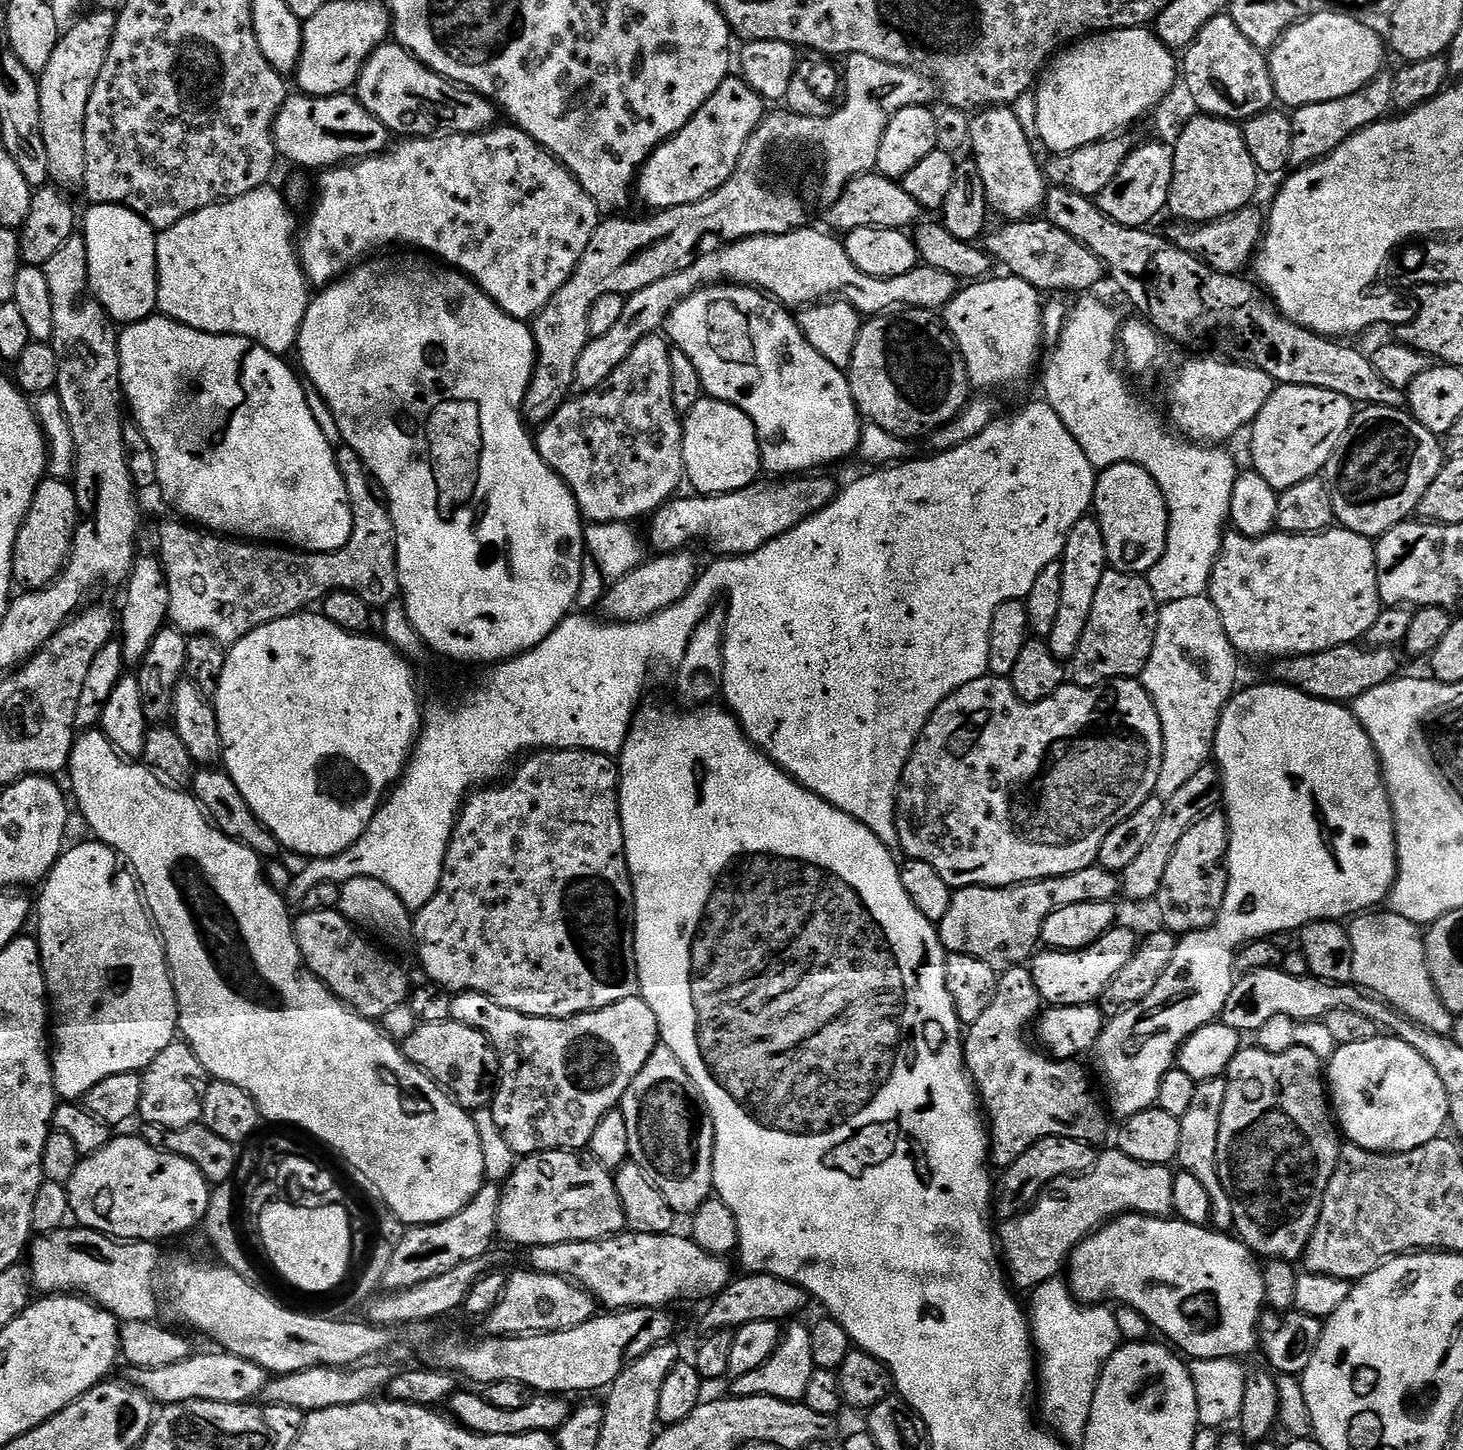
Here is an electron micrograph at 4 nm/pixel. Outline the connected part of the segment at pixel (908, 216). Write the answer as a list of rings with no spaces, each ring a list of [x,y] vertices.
[[[875,170],[850,181],[846,190],[842,190],[838,202],[834,202],[826,212],[829,224],[827,227],[829,229],[837,228],[837,230],[832,230],[840,234],[847,234],[863,228],[908,230],[921,223],[922,216],[920,215],[922,215],[920,204],[914,202],[914,198],[910,198],[910,194],[906,194],[903,183],[886,178]]]

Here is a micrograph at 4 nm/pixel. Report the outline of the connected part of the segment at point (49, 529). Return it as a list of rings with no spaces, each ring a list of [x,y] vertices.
[[[46,478],[34,494],[34,502],[18,530],[18,538],[12,555],[12,575],[17,585],[25,584],[28,590],[47,588],[60,577],[68,556],[72,552],[72,540],[81,521],[76,489],[68,480]]]

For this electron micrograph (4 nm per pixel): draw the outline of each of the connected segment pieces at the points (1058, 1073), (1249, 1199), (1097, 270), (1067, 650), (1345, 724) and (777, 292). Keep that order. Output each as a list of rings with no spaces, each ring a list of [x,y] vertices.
[[[1031,967],[1006,968],[1000,972],[994,1003],[980,1015],[978,1022],[967,1025],[964,1032],[964,1064],[980,1093],[990,1133],[990,1164],[996,1170],[1006,1169],[1018,1162],[1018,1158],[1022,1158],[1030,1146],[1042,1142],[1042,1138],[1078,1138],[1078,1142],[1100,1146],[1108,1136],[1110,1116],[1101,1097],[1100,1100],[1096,1097],[1087,1070],[1075,1059],[1058,1060],[1028,1041],[1029,1029],[1037,1023],[1041,1011],[1042,1001]]]
[[[1255,1046],[1241,1047],[1237,1056],[1230,1062],[1226,1079],[1226,1102],[1222,1102],[1222,1118],[1218,1126],[1218,1178],[1222,1178],[1222,1186],[1234,1206],[1234,1232],[1244,1244],[1260,1258],[1268,1260],[1287,1260],[1296,1262],[1303,1257],[1306,1246],[1310,1242],[1310,1234],[1314,1234],[1314,1226],[1318,1226],[1318,1214],[1322,1210],[1322,1202],[1326,1194],[1326,1186],[1330,1186],[1330,1178],[1338,1166],[1338,1158],[1342,1147],[1342,1136],[1334,1119],[1330,1093],[1326,1083],[1326,1064],[1312,1048],[1297,1046],[1290,1050],[1282,1050],[1280,1054],[1267,1052]]]
[[[1046,218],[1013,220],[1004,222],[1001,228],[994,228],[986,236],[988,255],[997,265],[1005,264],[1011,275],[1017,276],[1022,282],[1030,282],[1030,286],[1034,286],[1042,294],[1088,294],[1100,279],[1105,279],[1104,263],[1090,250],[1086,250],[1082,242],[1066,234],[1066,230],[1058,230],[1058,226],[1054,226]]]
[[[1089,514],[1074,522],[1074,530],[1070,530],[1066,538],[1064,555],[1059,563],[1062,566],[1062,603],[1058,609],[1058,619],[1054,621],[1054,630],[1050,630],[1046,639],[1052,653],[1059,660],[1068,662],[1078,650],[1082,634],[1086,634],[1086,622],[1090,622],[1090,609],[1098,595],[1098,585],[1102,583],[1102,574],[1110,567],[1104,531],[1095,515]]]
[[[1271,683],[1256,684],[1245,692],[1237,691],[1228,701],[1218,722],[1214,760],[1220,769],[1220,777],[1224,780],[1222,804],[1228,818],[1228,859],[1226,861],[1228,889],[1226,898],[1222,902],[1222,910],[1211,928],[1189,932],[1177,943],[1175,971],[1188,972],[1192,980],[1172,980],[1174,976],[1171,971],[1162,974],[1162,978],[1158,978],[1158,986],[1154,986],[1154,990],[1150,990],[1150,994],[1146,994],[1142,1002],[1138,1002],[1133,1008],[1127,1008],[1122,1014],[1111,1017],[1105,1023],[1104,1030],[1096,1043],[1094,1057],[1096,1056],[1096,1064],[1100,1067],[1109,1090],[1112,1091],[1108,1100],[1106,1096],[1106,1104],[1113,1117],[1127,1118],[1153,1107],[1158,1098],[1158,1082],[1162,1082],[1162,1078],[1177,1063],[1177,1052],[1181,1046],[1200,1027],[1219,1021],[1223,1017],[1226,998],[1230,998],[1230,990],[1233,986],[1232,971],[1237,971],[1238,953],[1244,945],[1252,940],[1279,937],[1279,932],[1293,931],[1292,933],[1295,933],[1307,924],[1317,924],[1320,920],[1344,922],[1357,914],[1367,913],[1377,907],[1375,904],[1380,904],[1383,900],[1385,903],[1389,899],[1396,881],[1398,870],[1396,823],[1392,817],[1392,804],[1388,800],[1388,788],[1384,785],[1384,770],[1380,766],[1380,755],[1376,753],[1370,734],[1366,734],[1366,730],[1352,713],[1351,707],[1334,700],[1320,700],[1317,696],[1306,694],[1288,684]]]
[[[809,226],[777,236],[747,236],[745,240],[733,240],[720,246],[724,248],[717,252],[697,255],[686,270],[670,274],[670,278],[662,278],[662,282],[654,282],[654,286],[631,293],[625,299],[618,323],[607,334],[591,337],[586,350],[582,350],[582,358],[578,358],[575,387],[580,392],[589,392],[602,386],[602,382],[606,382],[606,378],[610,378],[610,374],[622,366],[630,350],[634,350],[642,338],[657,335],[665,327],[669,314],[674,306],[678,306],[678,302],[694,294],[698,288],[714,284],[727,282],[742,284],[745,288],[759,288],[792,310],[803,310],[813,304],[839,298],[868,318],[901,306],[943,310],[957,294],[956,277],[937,268],[917,266],[910,270],[910,274],[898,274],[898,278],[885,280],[862,274],[862,270],[850,262],[843,239],[824,232],[819,232],[816,226]]]

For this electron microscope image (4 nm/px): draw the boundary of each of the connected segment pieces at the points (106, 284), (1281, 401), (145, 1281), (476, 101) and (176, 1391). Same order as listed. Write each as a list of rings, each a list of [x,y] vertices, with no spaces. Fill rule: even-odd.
[[[94,204],[87,210],[89,212],[82,216],[82,235],[86,242],[88,281],[92,293],[117,325],[127,326],[147,320],[157,311],[157,229],[121,204]]]
[[[1281,384],[1270,394],[1266,406],[1256,415],[1250,425],[1252,432],[1252,464],[1251,467],[1270,486],[1274,486],[1277,494],[1286,491],[1290,486],[1298,486],[1298,482],[1306,482],[1306,478],[1320,476],[1325,471],[1334,454],[1334,450],[1342,442],[1346,430],[1352,424],[1354,405],[1352,401],[1342,398],[1342,394],[1334,394],[1334,390],[1322,390],[1314,386],[1294,386]]]
[[[65,1226],[49,1236],[41,1236],[31,1241],[26,1252],[26,1267],[30,1283],[40,1294],[79,1294],[105,1308],[117,1320],[155,1321],[160,1312],[160,1292],[156,1289],[156,1279],[160,1276],[160,1252],[150,1240],[130,1240],[121,1242],[95,1232],[93,1228]]]
[[[385,42],[376,49],[360,71],[354,92],[360,104],[366,106],[378,122],[386,125],[389,133],[396,135],[397,132],[400,138],[482,132],[497,123],[498,109],[492,101],[439,76],[395,42]]]
[[[223,1350],[212,1351],[216,1352],[208,1352],[205,1356],[193,1354],[182,1362],[176,1362],[174,1366],[129,1367],[128,1376],[126,1376],[127,1383],[135,1388],[141,1388],[153,1402],[160,1406],[195,1400],[247,1404],[255,1401],[263,1393],[270,1379],[270,1373],[265,1368]]]

